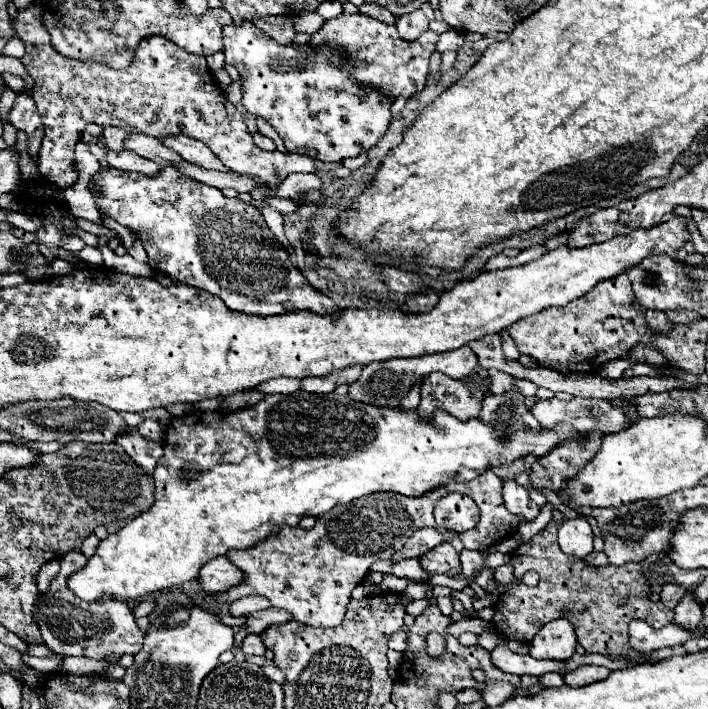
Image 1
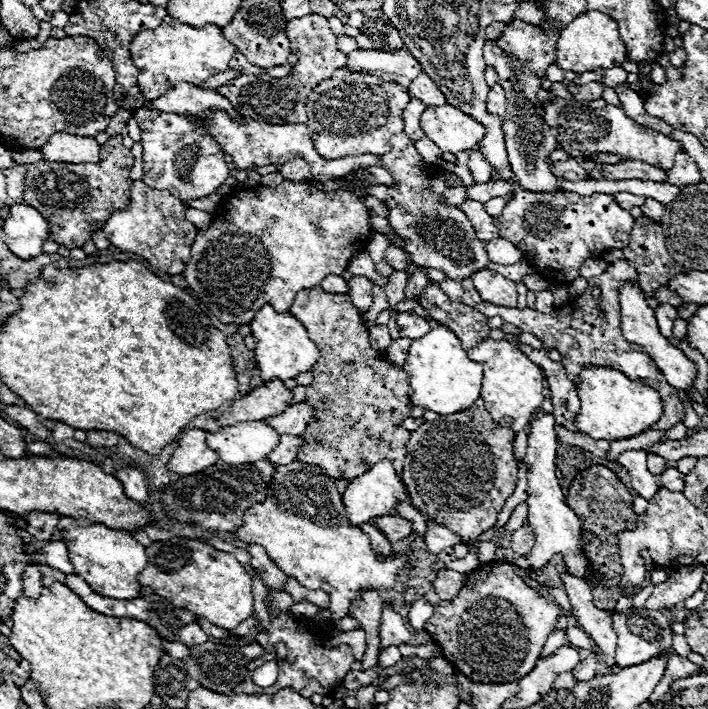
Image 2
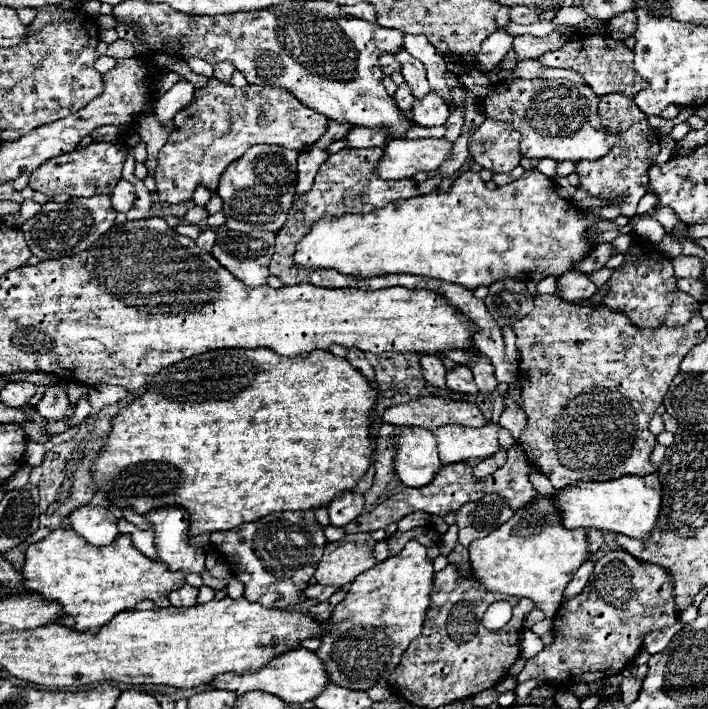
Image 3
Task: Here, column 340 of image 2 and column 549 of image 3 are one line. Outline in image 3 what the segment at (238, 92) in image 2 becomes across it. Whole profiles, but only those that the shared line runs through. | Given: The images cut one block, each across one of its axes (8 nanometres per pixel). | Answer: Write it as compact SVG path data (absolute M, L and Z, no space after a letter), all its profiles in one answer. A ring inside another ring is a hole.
M608 34L576 36L568 44L564 44L560 50L546 52L544 56L540 56L540 62L544 62L544 66L548 68L564 68L564 70L578 72L598 96L606 96L612 92L622 92L624 96L636 96L640 90L648 86L648 82L642 76L638 76L634 70L632 50L628 50L622 40L614 40Z

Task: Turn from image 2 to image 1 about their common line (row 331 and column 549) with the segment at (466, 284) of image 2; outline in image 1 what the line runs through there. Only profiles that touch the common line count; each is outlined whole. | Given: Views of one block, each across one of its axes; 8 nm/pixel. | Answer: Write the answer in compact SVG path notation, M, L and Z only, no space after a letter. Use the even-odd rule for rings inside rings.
M552 520L542 532L512 552L510 564L514 569L514 577L522 578L526 572L534 570L540 574L540 582L534 588L520 584L506 590L506 594L502 594L494 606L494 628L510 640L528 644L546 622L560 618L560 608L568 608L570 614L566 618L574 626L578 642L586 652L598 652L616 658L640 658L640 654L632 652L628 644L628 622L640 618L650 626L662 628L672 622L674 612L664 608L662 602L654 604L648 598L650 586L642 576L640 564L606 564L594 568L580 558L564 554L556 542L556 530L558 524Z

